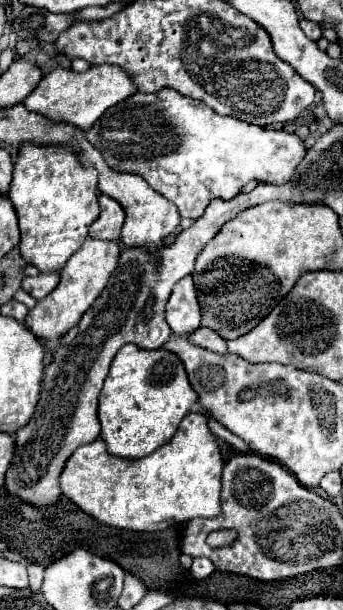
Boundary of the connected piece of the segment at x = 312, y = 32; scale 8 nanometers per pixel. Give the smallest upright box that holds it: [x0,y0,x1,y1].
[300,20,322,40]

